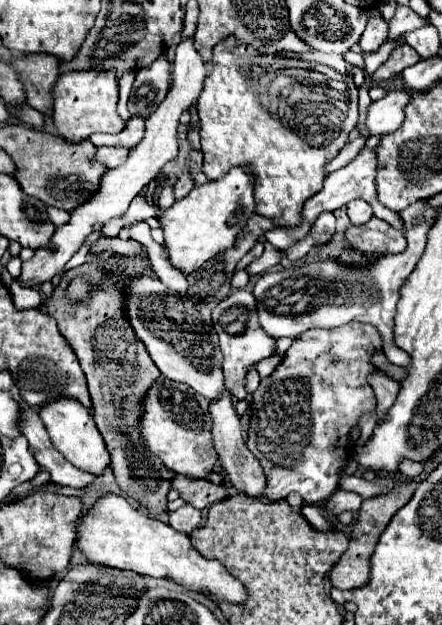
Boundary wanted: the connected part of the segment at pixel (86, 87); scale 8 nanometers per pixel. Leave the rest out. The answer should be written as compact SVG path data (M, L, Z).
M115 69L109 71L67 71L59 75L55 85L55 107L53 107L53 123L59 135L70 143L78 143L88 139L96 131L123 131L125 121L117 113L119 101L119 83L115 77Z

